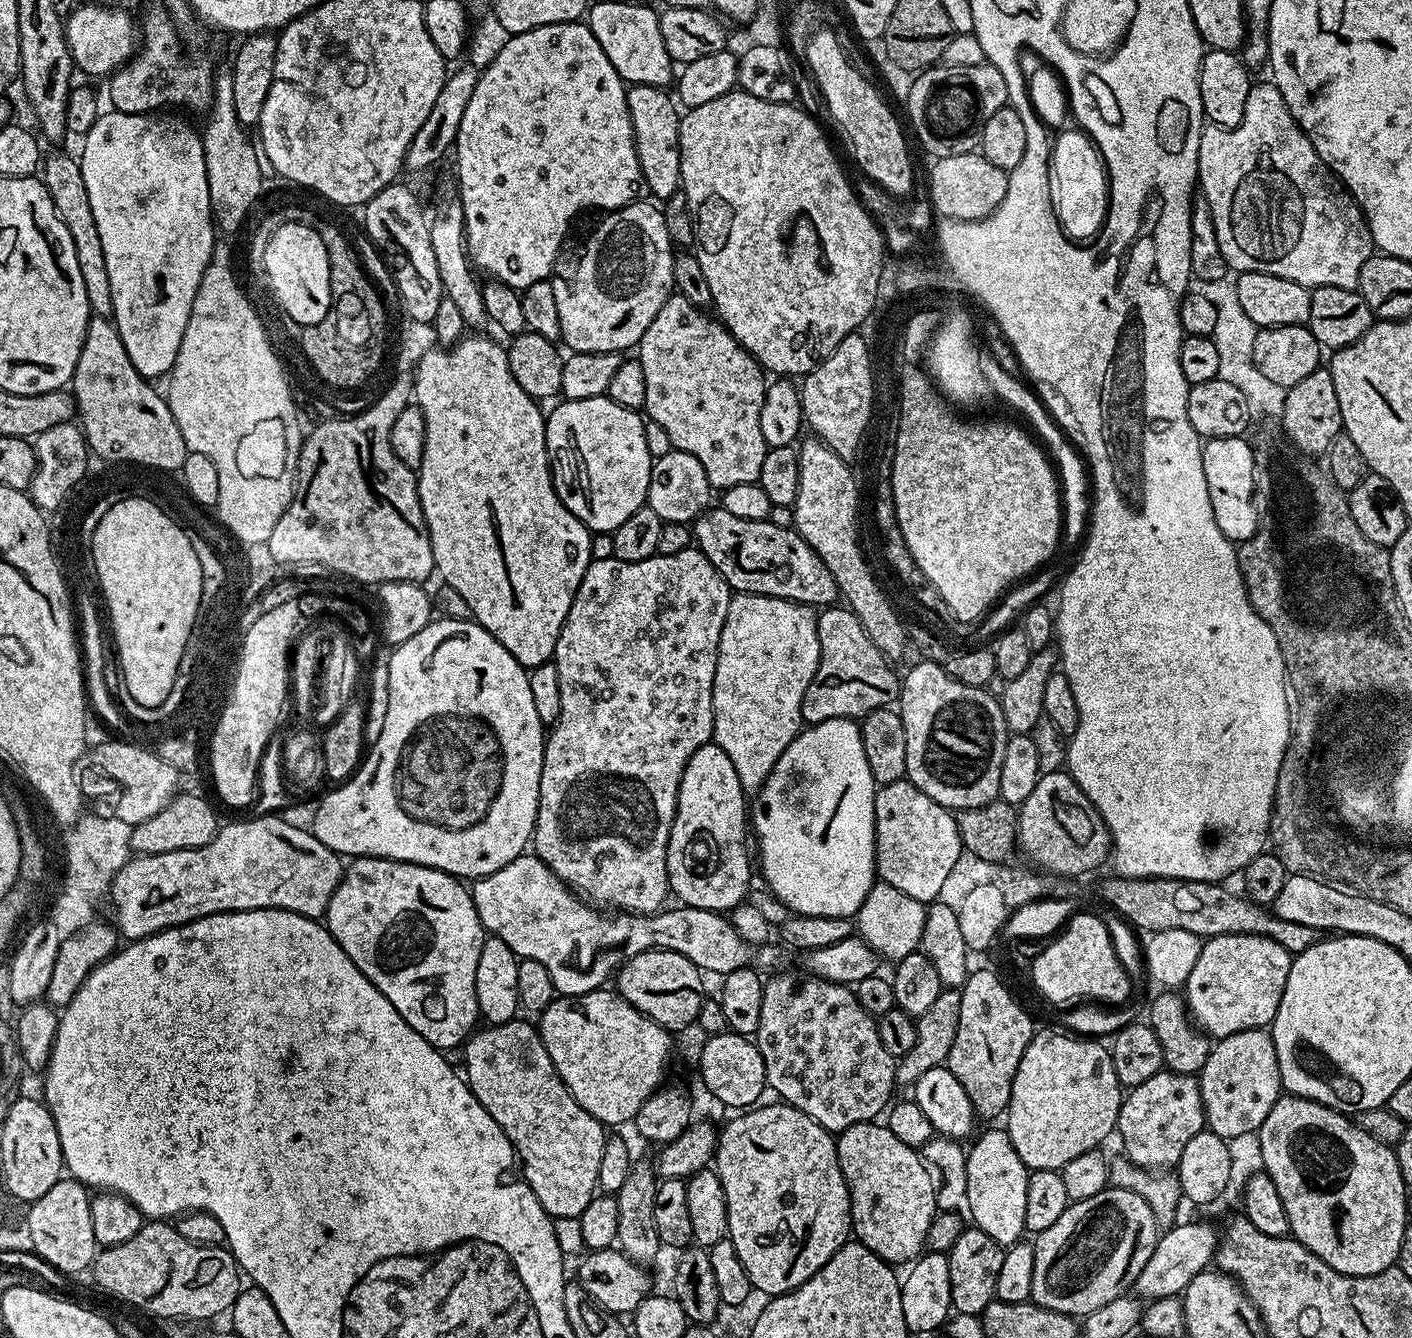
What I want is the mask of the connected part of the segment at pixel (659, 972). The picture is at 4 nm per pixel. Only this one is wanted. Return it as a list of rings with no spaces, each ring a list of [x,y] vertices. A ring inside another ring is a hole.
[[[654,948],[650,952],[639,952],[619,968],[614,977],[615,991],[630,1002],[643,1016],[649,1016],[655,1024],[661,1024],[673,1034],[697,1023],[699,1011],[706,999],[701,969],[690,958],[677,952]]]

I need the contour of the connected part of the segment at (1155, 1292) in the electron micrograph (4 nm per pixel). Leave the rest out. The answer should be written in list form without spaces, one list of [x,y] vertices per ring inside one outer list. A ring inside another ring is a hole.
[[[1180,1222],[1168,1233],[1161,1235],[1156,1242],[1154,1254],[1150,1254],[1150,1262],[1138,1274],[1134,1285],[1134,1292],[1141,1301],[1147,1302],[1166,1298],[1167,1296],[1180,1296],[1185,1286],[1196,1275],[1205,1271],[1213,1263],[1218,1232],[1215,1232],[1208,1224],[1196,1224],[1197,1222]]]

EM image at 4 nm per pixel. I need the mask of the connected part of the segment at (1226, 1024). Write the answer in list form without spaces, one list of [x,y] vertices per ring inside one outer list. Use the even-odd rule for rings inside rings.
[[[1265,936],[1205,939],[1200,946],[1198,962],[1194,962],[1194,970],[1190,970],[1190,978],[1182,989],[1191,1019],[1212,1038],[1251,1028],[1267,1029],[1276,1017],[1278,1002],[1282,1002],[1292,958],[1293,953]]]

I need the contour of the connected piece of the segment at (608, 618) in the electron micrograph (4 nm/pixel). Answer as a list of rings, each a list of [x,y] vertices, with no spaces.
[[[696,546],[669,556],[655,555],[645,560],[631,562],[615,558],[593,559],[578,586],[576,595],[572,597],[572,605],[566,614],[564,625],[555,633],[554,663],[558,670],[560,713],[544,741],[540,805],[531,843],[534,845],[535,856],[589,905],[633,914],[655,914],[665,907],[664,899],[669,899],[666,846],[670,838],[670,826],[674,822],[676,813],[678,786],[682,770],[694,754],[694,750],[698,750],[703,744],[712,740],[712,687],[716,651],[722,626],[726,622],[726,610],[730,610],[733,595],[732,587],[726,582],[726,578],[722,578],[722,574]]]

